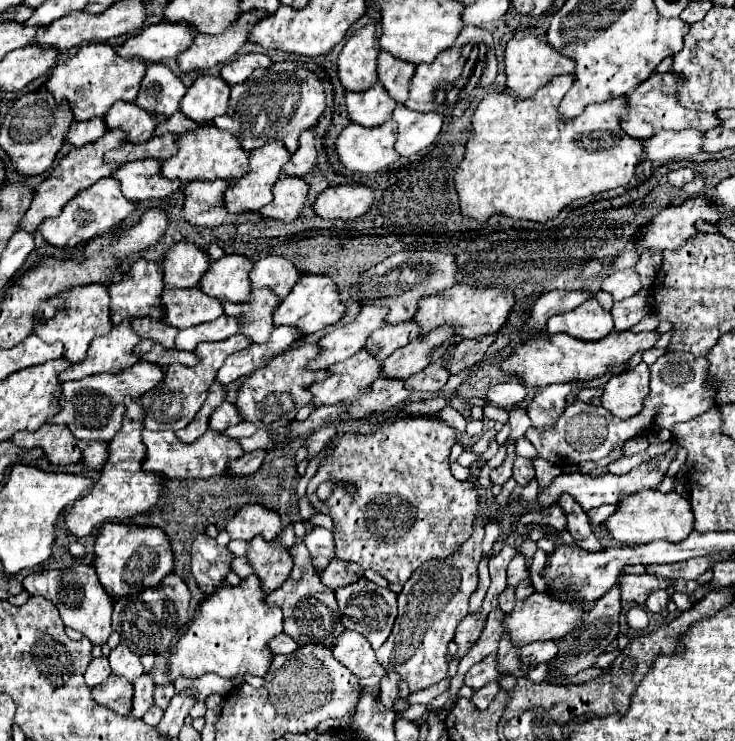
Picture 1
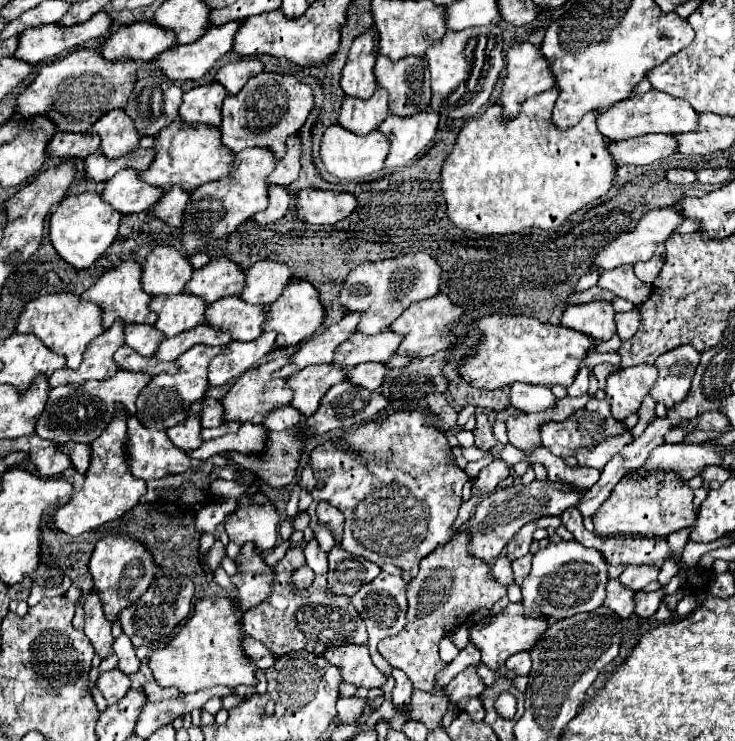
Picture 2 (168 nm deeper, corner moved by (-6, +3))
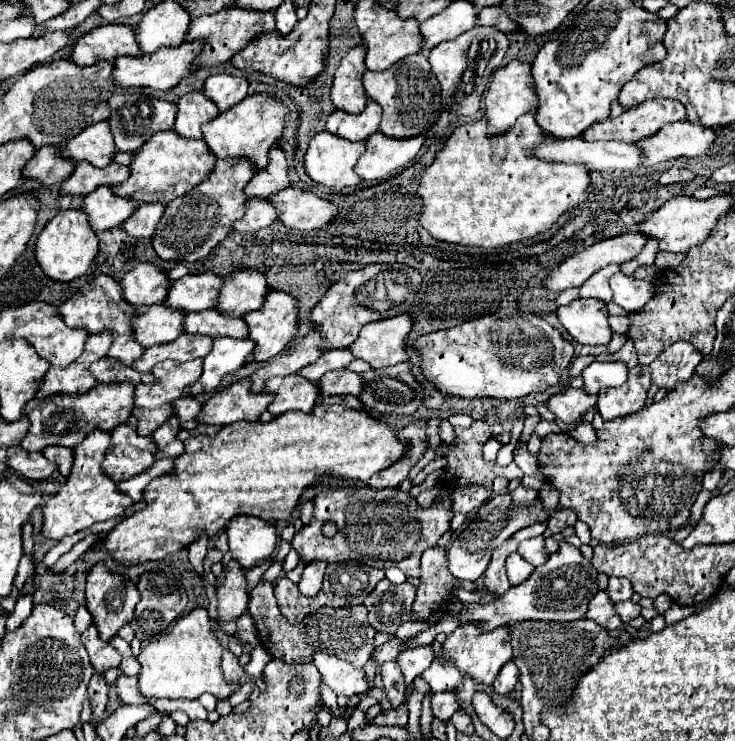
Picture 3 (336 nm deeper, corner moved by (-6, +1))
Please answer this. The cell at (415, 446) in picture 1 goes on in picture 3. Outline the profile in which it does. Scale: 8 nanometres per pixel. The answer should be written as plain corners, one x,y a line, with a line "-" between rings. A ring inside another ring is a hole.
320,489
314,499
312,523
294,535
292,547
306,565
312,561
338,563
350,559
378,569
398,567
406,577
418,577
422,553
434,547
450,529
450,495
446,489
440,489
438,501
430,509
422,509
416,499
410,499
410,495
398,489
-
326,523
338,527
334,537
324,537
322,525

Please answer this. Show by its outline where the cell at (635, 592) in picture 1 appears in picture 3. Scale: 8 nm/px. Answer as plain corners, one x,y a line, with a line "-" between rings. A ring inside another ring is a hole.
598,591
598,593
592,597
584,619
590,619
590,621
602,625
602,627
608,629
608,631
618,629
620,623
622,623
620,617
614,613
614,605
610,605
610,599
606,597
606,591

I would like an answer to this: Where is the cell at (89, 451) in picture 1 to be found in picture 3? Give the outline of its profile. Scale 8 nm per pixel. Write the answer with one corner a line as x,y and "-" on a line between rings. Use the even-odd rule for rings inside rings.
54,445
54,447
46,447
46,449
42,451
42,455
58,467
60,475
66,477
66,475
70,473
70,461
72,461
70,447
56,447
56,445

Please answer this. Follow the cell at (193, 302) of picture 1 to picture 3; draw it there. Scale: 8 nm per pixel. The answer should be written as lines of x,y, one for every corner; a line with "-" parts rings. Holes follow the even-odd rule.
166,305
138,307
132,319
134,339
142,347
154,347
174,341
182,333
182,317
186,313
166,309

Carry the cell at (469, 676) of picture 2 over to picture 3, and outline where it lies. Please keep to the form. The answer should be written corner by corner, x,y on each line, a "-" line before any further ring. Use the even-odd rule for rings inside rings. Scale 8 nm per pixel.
452,691
434,693
430,703
432,703
432,715
442,721
448,721
458,711
458,703
456,703
456,697

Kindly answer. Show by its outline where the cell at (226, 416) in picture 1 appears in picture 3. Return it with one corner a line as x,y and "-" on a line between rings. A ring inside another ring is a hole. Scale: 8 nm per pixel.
176,399
174,403
172,403
172,413
178,417
178,421
180,421
180,425
182,425
182,429
188,429
188,431
192,431
192,429
196,429
196,415
200,413
200,403
196,401
196,399

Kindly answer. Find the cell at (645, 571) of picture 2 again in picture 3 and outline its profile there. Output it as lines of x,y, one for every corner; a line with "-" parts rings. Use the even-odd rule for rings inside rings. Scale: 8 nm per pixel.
608,577
608,589
606,589
608,597
612,603
620,603
620,601
628,601
632,597
632,589
630,589
630,581
622,579
622,577

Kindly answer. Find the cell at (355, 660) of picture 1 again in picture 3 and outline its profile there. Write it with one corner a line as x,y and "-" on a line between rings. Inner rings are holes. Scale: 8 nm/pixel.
316,653
314,665
322,673
322,683
326,683
336,695
352,697
368,691
368,681
364,677
364,671
354,669
346,661
338,661
338,657

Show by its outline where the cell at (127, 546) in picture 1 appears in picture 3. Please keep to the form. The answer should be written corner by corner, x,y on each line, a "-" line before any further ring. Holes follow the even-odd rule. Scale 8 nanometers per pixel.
94,565
92,571
86,577
86,609
94,619
94,625
100,633
102,641
110,641
120,627
128,625
134,617
134,607
140,601
140,593
136,585
124,577
124,575
114,575
106,571
104,565

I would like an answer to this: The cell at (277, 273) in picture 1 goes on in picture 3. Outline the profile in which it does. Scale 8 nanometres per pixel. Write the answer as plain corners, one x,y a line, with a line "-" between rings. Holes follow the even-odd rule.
244,269
230,273
224,277
216,309
230,317
242,317
244,313
258,309
268,291
266,277
262,277
258,271

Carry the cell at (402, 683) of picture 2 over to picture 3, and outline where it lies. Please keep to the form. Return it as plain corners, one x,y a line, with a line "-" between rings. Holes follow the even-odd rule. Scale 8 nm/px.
418,645
414,649
408,649
406,653
400,653
400,657
398,657
398,665
404,673
406,683
410,683
418,675
422,675
433,661
434,649
432,649
432,645

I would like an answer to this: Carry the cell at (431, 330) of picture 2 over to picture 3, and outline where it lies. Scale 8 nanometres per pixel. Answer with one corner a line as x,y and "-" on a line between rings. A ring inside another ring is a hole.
396,315
374,321
360,329
358,339
348,347
356,359
370,363
370,367
390,367
406,361
404,339
414,321
410,315

